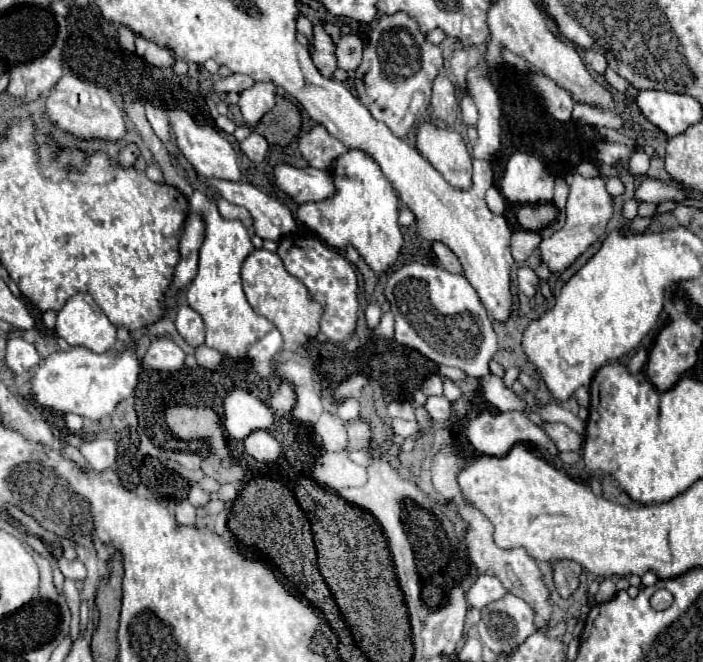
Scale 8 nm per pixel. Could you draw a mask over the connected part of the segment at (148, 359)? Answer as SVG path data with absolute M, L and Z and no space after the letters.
M161 336L151 340L143 362L153 370L179 370L185 364L185 352L169 336Z

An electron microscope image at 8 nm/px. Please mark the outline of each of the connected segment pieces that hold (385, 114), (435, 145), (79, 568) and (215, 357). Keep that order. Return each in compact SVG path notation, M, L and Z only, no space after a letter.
M405 12L383 14L373 20L363 62L355 70L357 96L379 122L403 138L417 118L423 118L431 98L431 84L443 66L441 48L427 42L417 20Z
M423 122L417 130L417 150L453 188L471 188L471 156L459 132Z
M59 558L59 568L63 572L65 578L71 578L71 580L85 580L85 566L83 562L77 558L77 560L67 560L67 558Z
M201 344L201 346L195 350L195 358L197 358L197 364L199 364L199 366L209 368L209 370L217 368L219 362L221 362L221 354L219 354L217 350L213 350L213 348L207 348L205 344Z

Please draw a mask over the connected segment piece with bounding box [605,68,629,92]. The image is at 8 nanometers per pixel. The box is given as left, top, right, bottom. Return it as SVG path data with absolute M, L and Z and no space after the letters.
M607 68L607 72L605 72L605 80L607 80L617 92L625 92L627 86L629 86L629 82L627 82L625 78L621 78L617 72L613 72L611 68Z

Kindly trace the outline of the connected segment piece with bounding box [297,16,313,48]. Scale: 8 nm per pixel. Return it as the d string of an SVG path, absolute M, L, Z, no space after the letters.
M299 16L297 18L297 32L301 32L307 40L309 40L309 48L311 48L311 38L313 38L313 24L305 18L305 16Z

